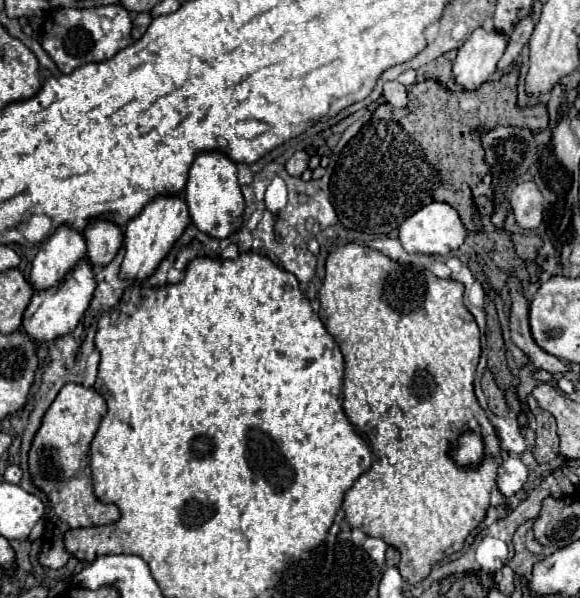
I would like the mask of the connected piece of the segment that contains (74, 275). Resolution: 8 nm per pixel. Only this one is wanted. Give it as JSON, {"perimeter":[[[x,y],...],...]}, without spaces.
{"perimeter":[[[82,258],[66,276],[62,282],[54,284],[52,288],[48,290],[40,290],[40,292],[34,292],[32,296],[32,302],[30,306],[26,308],[24,312],[24,330],[26,334],[36,340],[36,342],[50,342],[50,340],[56,340],[58,336],[66,336],[66,332],[72,332],[82,314],[86,312],[90,300],[92,300],[92,294],[96,290],[96,278],[94,278],[94,270],[90,266],[90,262],[86,258]]]}

